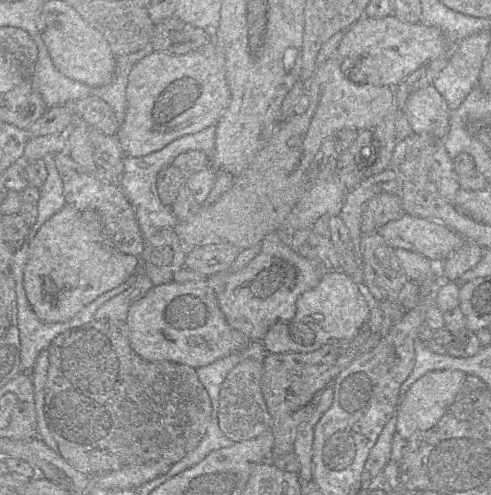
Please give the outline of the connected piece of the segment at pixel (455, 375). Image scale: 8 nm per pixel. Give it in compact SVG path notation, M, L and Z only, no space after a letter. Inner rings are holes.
M445 370L445 371L430 371L416 380L406 394L401 398L396 411L396 432L408 440L416 433L422 433L432 428L445 414L447 409L454 402L457 393L459 392L467 374L460 370Z

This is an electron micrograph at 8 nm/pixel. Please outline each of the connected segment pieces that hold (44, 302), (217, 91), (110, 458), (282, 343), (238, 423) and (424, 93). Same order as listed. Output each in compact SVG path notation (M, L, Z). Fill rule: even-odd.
M66 205L41 226L30 242L23 284L28 301L41 321L45 323L65 322L98 297L119 287L138 273L139 266L138 257L116 250L103 235L90 234L82 222L81 213L74 206Z
M214 39L198 50L173 55L152 51L132 67L126 87L127 110L125 120L116 133L126 156L142 157L161 150L184 135L201 131L216 124L229 100L229 89L224 77L222 58Z
M92 320L58 335L48 347L47 381L44 388L44 416L48 429L58 446L58 454L72 467L87 476L96 476L122 468L163 459L172 464L182 460L202 440L211 418L211 403L194 368L170 361L147 361L131 348L126 321Z
M340 269L329 270L313 289L298 297L294 317L276 323L262 343L268 353L306 353L340 340L350 340L367 322L372 303L363 287L349 275Z
M245 359L225 377L218 395L218 421L221 431L233 442L254 439L271 429L271 417L261 391L263 360Z
M432 85L412 93L401 114L407 118L414 134L429 134L443 140L449 133L451 111Z

